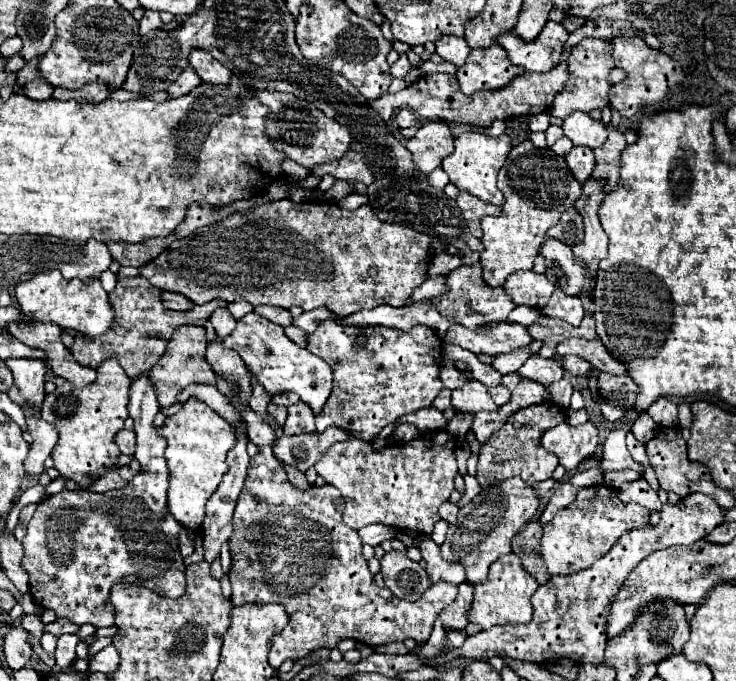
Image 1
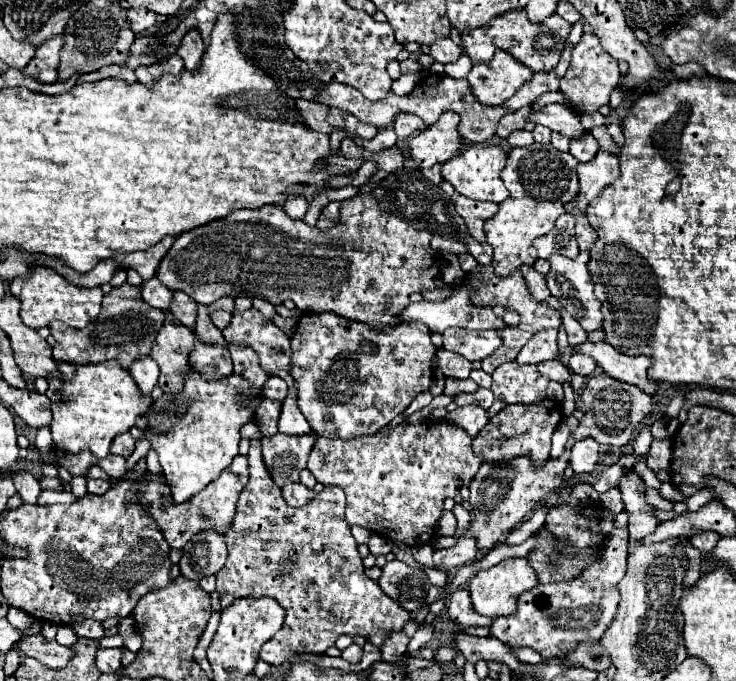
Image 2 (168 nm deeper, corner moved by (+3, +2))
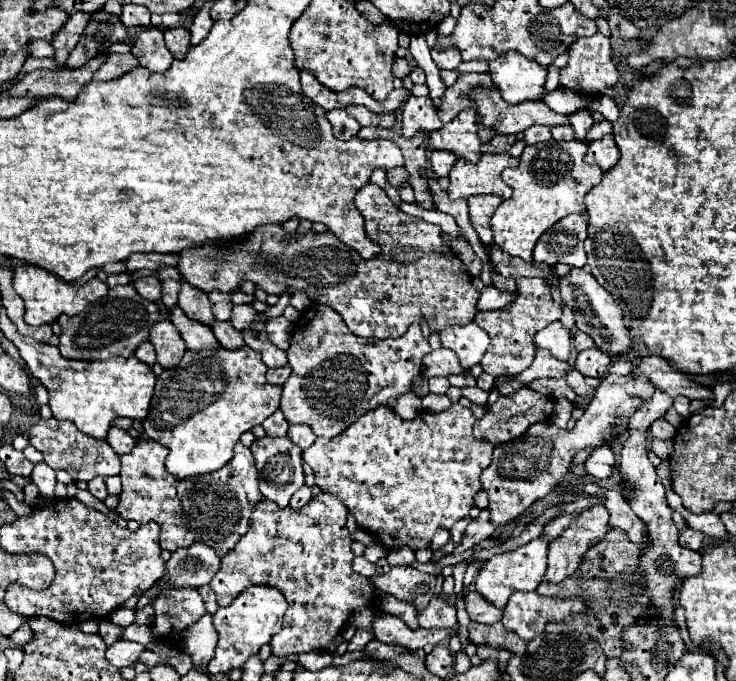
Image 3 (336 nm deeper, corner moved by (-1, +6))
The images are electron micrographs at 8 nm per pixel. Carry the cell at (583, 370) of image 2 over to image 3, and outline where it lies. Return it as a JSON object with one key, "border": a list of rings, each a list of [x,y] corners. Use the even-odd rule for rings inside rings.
{"border":[[[591,348],[585,352],[579,352],[575,368],[583,374],[583,376],[593,376],[593,378],[601,378],[605,374],[605,368],[611,364],[611,358],[607,354],[603,354],[599,348]]]}

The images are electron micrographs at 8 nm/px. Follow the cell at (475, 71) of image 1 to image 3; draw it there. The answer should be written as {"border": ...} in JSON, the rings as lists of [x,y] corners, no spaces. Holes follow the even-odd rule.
{"border":[[[507,52],[489,62],[493,84],[499,88],[503,100],[519,104],[525,100],[543,100],[547,90],[547,68],[521,56],[519,52]]]}

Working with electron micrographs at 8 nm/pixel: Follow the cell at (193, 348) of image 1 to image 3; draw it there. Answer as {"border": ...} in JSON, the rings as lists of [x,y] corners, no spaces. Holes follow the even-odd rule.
{"border":[[[161,320],[153,324],[149,332],[149,342],[155,346],[157,362],[163,368],[173,368],[173,364],[179,364],[185,352],[185,342],[171,320]]]}

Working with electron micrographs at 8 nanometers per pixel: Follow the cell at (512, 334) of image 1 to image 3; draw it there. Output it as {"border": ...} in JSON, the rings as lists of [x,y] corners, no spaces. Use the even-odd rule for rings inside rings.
{"border":[[[469,322],[467,326],[449,326],[441,330],[441,346],[457,354],[457,360],[463,370],[479,364],[485,348],[489,346],[489,336],[477,324]]]}

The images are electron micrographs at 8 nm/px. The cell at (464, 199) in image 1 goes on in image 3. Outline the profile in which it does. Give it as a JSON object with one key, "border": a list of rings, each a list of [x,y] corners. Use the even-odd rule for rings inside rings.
{"border":[[[471,196],[469,200],[469,214],[471,214],[471,224],[479,236],[479,240],[489,246],[493,244],[493,234],[491,234],[491,216],[497,210],[497,206],[503,202],[501,196]]]}

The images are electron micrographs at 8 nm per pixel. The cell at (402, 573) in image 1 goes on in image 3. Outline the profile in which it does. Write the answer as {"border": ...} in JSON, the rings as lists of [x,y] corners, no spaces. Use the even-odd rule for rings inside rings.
{"border":[[[395,566],[387,574],[371,576],[369,582],[381,592],[411,602],[417,610],[425,608],[435,594],[435,576],[423,574],[411,566]]]}

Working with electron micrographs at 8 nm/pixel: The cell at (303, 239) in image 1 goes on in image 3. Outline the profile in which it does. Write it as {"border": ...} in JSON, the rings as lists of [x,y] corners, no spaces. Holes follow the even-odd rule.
{"border":[[[363,186],[355,196],[355,206],[363,212],[365,230],[381,244],[381,254],[373,260],[361,260],[357,252],[345,248],[331,232],[315,236],[307,232],[305,236],[285,236],[283,226],[267,224],[249,236],[249,240],[239,240],[237,244],[221,244],[221,248],[193,248],[193,252],[181,252],[179,272],[185,282],[201,288],[203,292],[235,292],[241,286],[241,280],[251,280],[255,286],[263,288],[267,294],[283,294],[285,290],[305,290],[315,304],[327,304],[337,310],[355,336],[363,338],[401,338],[411,324],[421,324],[427,320],[431,332],[441,332],[449,324],[465,326],[477,314],[479,292],[471,284],[471,274],[463,262],[451,252],[449,244],[441,238],[441,228],[427,224],[415,216],[409,216],[395,208],[387,194],[375,186]]]}

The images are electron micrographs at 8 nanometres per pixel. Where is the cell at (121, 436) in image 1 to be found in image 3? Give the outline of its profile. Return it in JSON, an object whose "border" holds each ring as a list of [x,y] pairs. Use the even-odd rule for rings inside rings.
{"border":[[[111,428],[109,434],[107,434],[107,444],[121,456],[121,454],[131,452],[135,440],[131,438],[129,432],[125,432],[125,430],[121,430],[121,428]]]}

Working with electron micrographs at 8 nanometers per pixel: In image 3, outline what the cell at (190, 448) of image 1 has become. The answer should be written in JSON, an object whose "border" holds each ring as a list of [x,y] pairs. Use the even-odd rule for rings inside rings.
{"border":[[[219,346],[217,350],[187,350],[175,368],[163,370],[161,376],[157,376],[151,410],[149,416],[143,420],[143,428],[149,438],[161,440],[169,448],[165,466],[173,476],[187,478],[223,468],[231,460],[233,446],[239,442],[241,434],[257,424],[263,424],[263,420],[279,408],[281,386],[269,384],[265,380],[265,372],[267,366],[263,364],[259,352],[245,346],[237,350],[227,350]]]}

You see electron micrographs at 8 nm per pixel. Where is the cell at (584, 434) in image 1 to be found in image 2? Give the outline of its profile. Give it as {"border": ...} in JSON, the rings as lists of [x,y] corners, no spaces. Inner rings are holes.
{"border":[[[585,438],[573,444],[569,466],[573,466],[575,474],[593,472],[597,458],[599,458],[599,444],[593,438]]]}

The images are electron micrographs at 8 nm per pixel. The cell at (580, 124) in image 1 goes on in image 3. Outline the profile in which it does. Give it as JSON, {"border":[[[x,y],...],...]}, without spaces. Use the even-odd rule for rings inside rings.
{"border":[[[495,86],[491,90],[475,88],[469,92],[469,98],[477,104],[481,124],[505,136],[525,132],[533,124],[561,126],[569,122],[567,116],[553,112],[545,102],[505,104]]]}

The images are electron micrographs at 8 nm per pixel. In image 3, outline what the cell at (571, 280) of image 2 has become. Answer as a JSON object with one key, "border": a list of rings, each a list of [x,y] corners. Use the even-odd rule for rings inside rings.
{"border":[[[573,268],[571,274],[559,280],[561,298],[563,302],[575,312],[575,326],[591,336],[599,350],[603,350],[609,356],[623,356],[633,348],[633,340],[629,336],[629,328],[623,322],[623,312],[615,304],[613,296],[583,268]]]}

